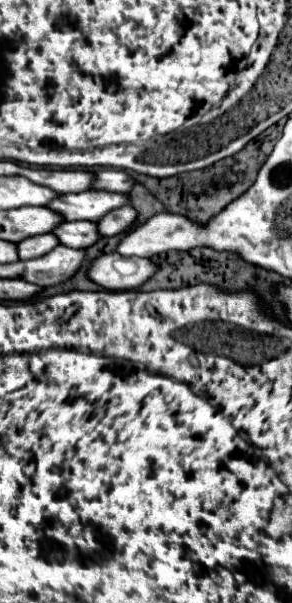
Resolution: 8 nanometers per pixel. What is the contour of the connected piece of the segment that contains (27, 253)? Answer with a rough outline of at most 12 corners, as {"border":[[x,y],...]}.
{"border":[[39,234],[17,244],[21,260],[49,252],[57,246],[53,234]]}

